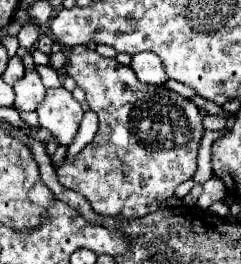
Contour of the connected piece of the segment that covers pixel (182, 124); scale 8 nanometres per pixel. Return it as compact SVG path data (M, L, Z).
M72 50L66 74L84 90L90 108L100 118L100 130L72 162L64 158L56 168L60 184L88 198L100 216L124 220L156 212L178 184L196 172L198 144L204 134L200 110L166 86L140 84L130 66L102 58L94 50Z

